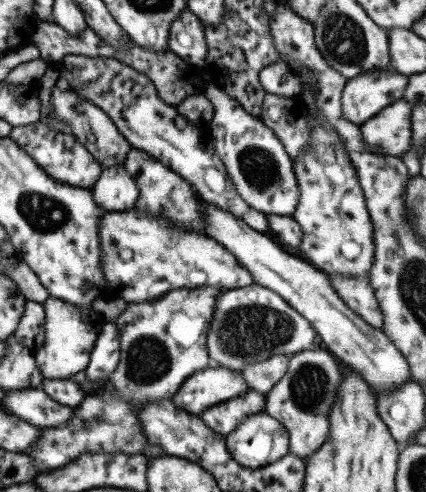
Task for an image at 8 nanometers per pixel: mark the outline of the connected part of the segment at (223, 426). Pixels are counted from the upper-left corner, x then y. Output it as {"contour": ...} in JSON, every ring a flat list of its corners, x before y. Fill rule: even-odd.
{"contour":[[248,389,244,396,228,400,226,404,218,404,210,410,202,412,200,418,217,434,230,435,245,419,265,412,267,398,264,393]]}

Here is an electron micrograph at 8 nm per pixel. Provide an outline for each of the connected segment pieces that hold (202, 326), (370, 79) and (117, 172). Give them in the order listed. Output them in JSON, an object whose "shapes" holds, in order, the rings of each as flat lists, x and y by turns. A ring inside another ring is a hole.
{"shapes":[[[204,285,193,289,177,288,152,302,129,302,124,312,114,322,120,333,120,362,116,370,110,374,102,390,84,397,84,401,75,410,73,420,60,427,42,430,33,448,24,452,30,456,35,472,44,474,53,469,59,470,78,459,84,451,106,453,120,451,128,455,143,453,148,442,143,434,143,427,135,416,137,408,144,402,163,402,172,399,188,376,192,376,202,368,208,368,210,356,206,347,206,334,210,330,216,300,223,292,221,286,218,288]],[[391,65,347,79,341,96,344,119,356,125,364,124,385,106,402,99,408,80,408,76]],[[124,164,101,169,102,174,92,187,94,201,106,212,132,209,138,201,138,184]]]}

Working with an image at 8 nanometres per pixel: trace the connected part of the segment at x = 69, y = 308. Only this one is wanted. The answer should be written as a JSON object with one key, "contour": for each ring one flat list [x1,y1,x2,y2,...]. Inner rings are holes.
{"contour":[[48,297,43,302,45,310,44,344,34,351,34,358,44,379,68,379,72,375,84,371,90,362,90,354,94,348,101,328,107,321,102,314,86,306,80,307,66,301]]}

